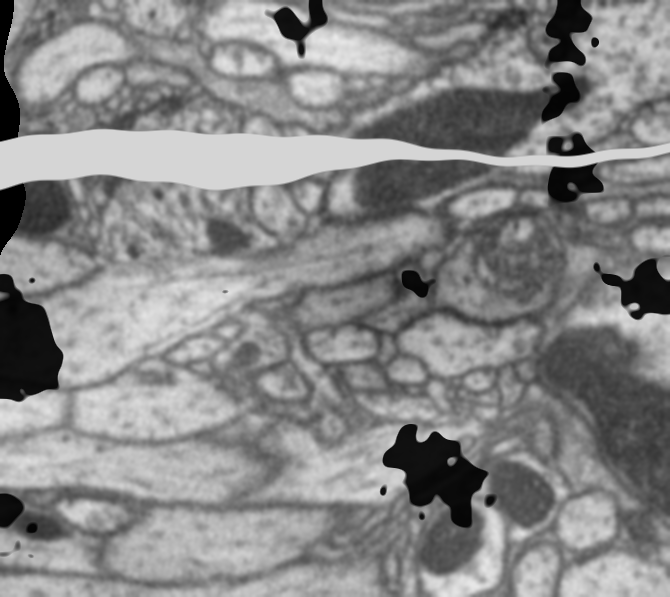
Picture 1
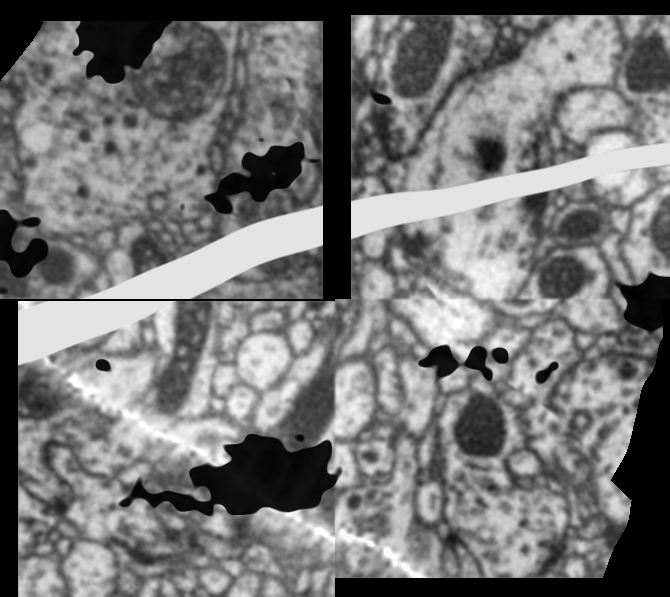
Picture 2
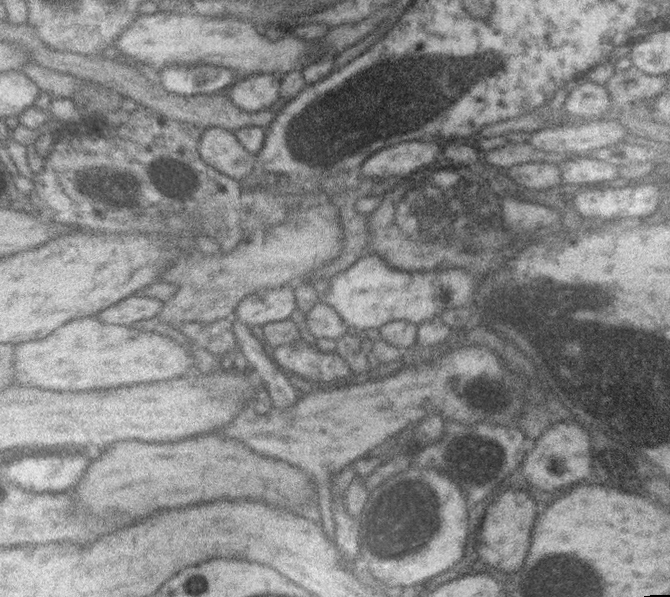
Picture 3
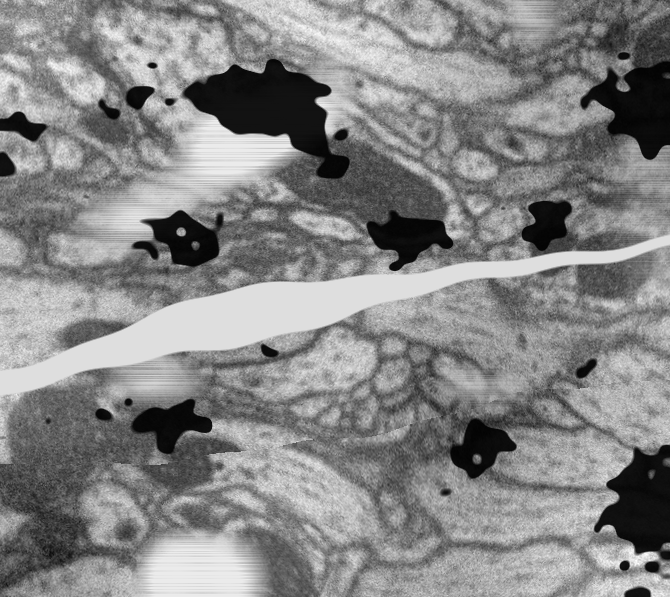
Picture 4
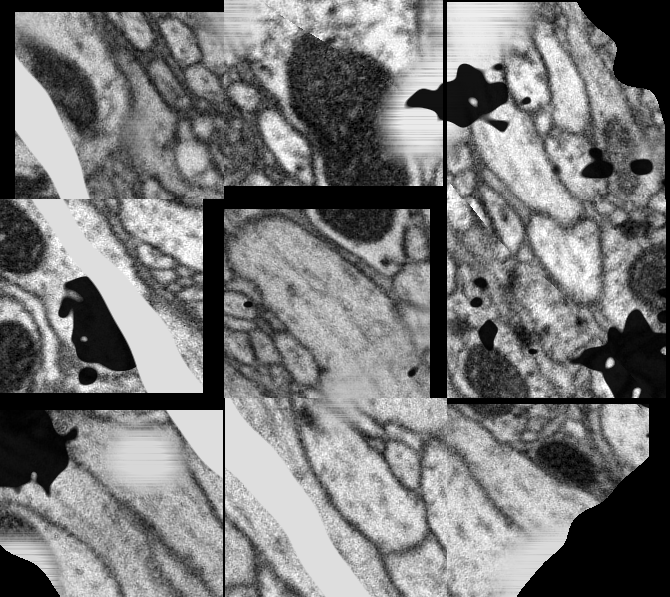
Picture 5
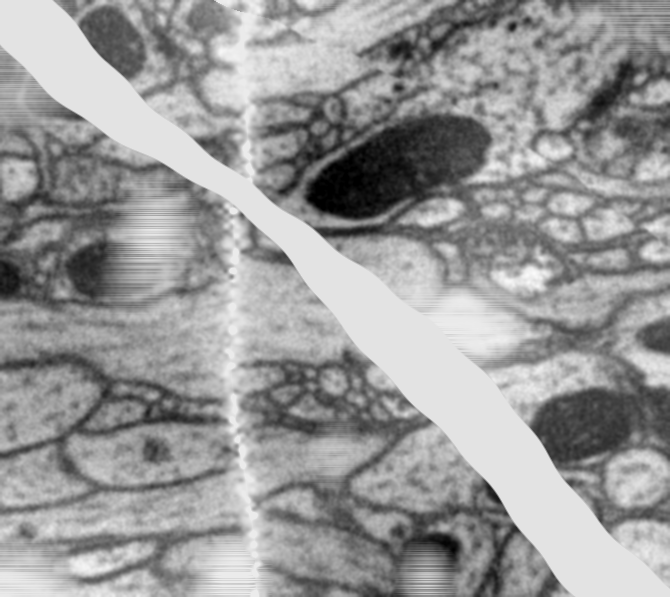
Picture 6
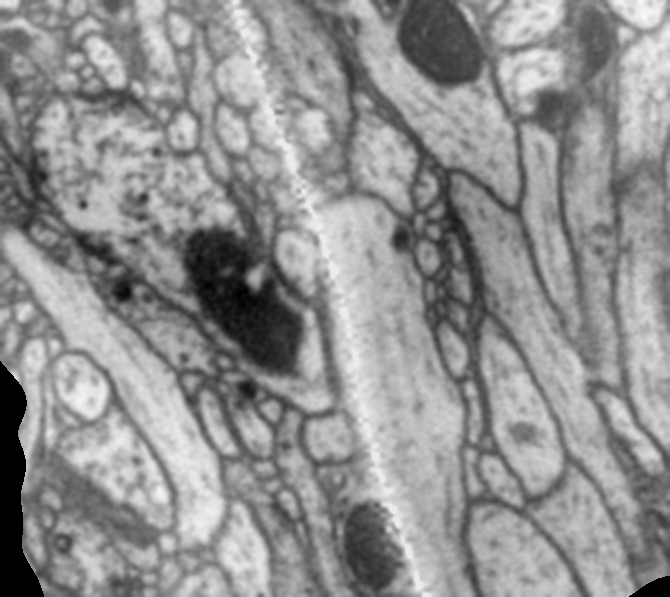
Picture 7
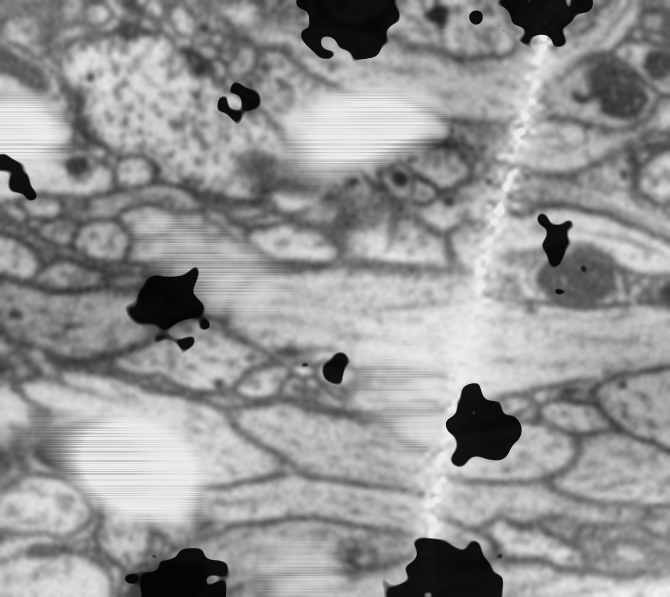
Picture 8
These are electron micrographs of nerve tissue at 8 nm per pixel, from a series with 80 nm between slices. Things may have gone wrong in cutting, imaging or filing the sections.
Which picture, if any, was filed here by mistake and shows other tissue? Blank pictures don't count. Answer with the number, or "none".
2

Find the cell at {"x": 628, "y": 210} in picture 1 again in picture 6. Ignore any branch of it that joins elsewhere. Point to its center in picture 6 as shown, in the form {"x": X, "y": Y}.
{"x": 562, "y": 230}

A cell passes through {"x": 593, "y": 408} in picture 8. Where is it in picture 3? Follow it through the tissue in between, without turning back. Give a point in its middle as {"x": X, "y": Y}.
{"x": 136, "y": 308}

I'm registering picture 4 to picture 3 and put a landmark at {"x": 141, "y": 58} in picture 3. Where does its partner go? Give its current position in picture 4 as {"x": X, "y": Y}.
{"x": 576, "y": 121}

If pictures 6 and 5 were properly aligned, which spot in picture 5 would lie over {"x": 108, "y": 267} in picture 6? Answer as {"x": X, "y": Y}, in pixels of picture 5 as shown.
{"x": 501, "y": 384}

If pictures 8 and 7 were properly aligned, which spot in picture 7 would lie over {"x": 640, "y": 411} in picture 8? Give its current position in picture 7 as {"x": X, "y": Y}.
{"x": 518, "y": 547}

